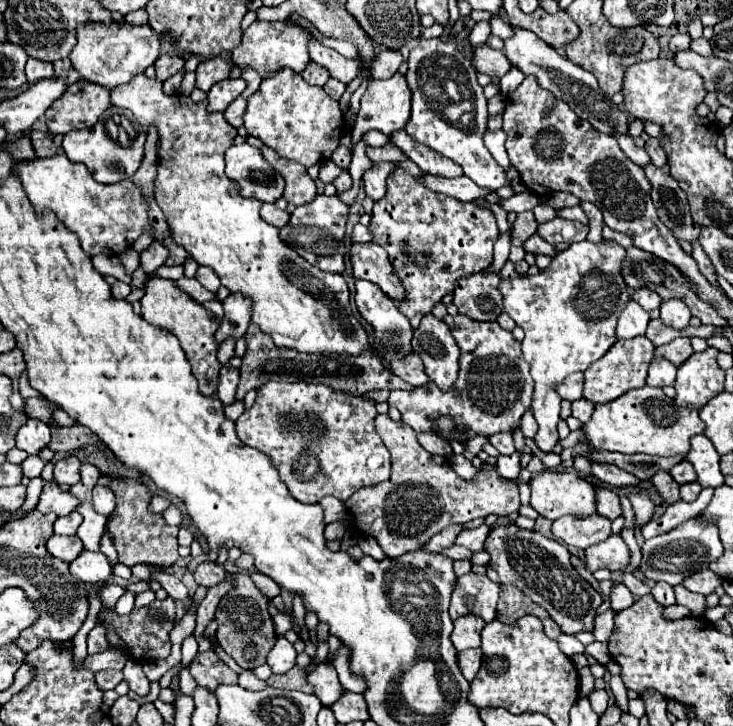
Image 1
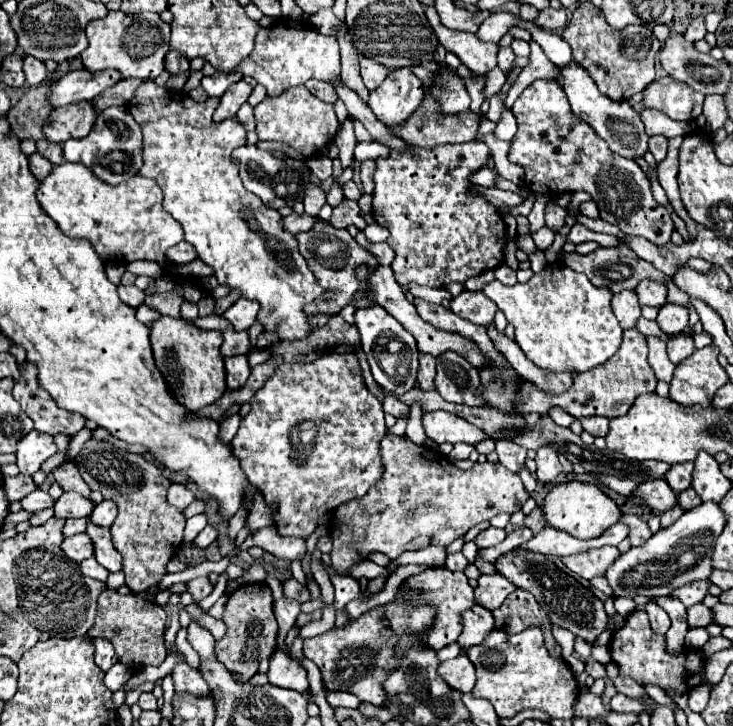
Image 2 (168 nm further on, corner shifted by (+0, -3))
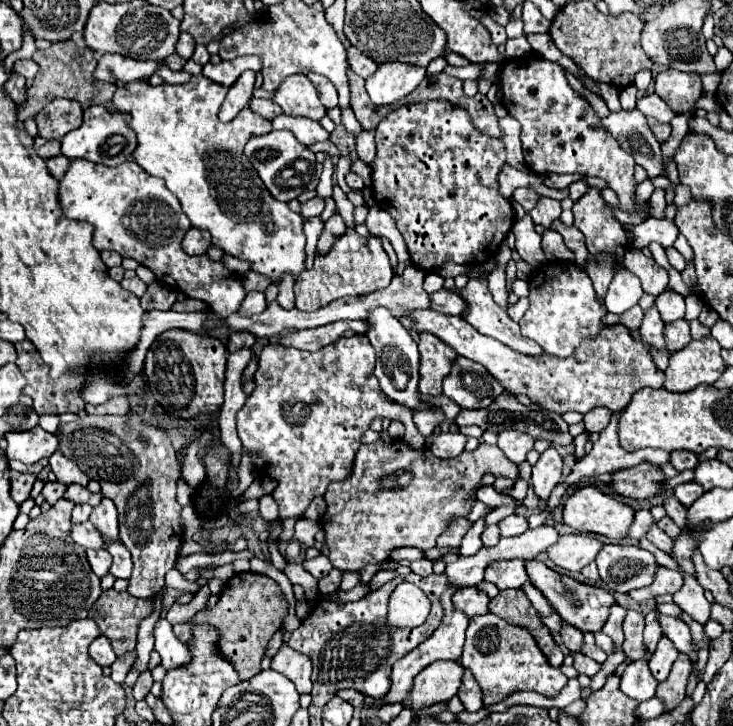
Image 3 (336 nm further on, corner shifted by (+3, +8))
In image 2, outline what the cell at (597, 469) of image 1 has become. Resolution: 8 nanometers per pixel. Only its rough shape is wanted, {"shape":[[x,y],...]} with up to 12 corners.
{"shape":[[664,479],[642,483],[634,495],[660,513],[678,505]]}

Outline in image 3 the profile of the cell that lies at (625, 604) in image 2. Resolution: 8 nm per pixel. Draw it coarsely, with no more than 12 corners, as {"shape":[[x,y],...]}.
{"shape":[[659,568],[649,588],[631,590],[637,602],[659,594],[675,594],[683,586],[679,570]]}

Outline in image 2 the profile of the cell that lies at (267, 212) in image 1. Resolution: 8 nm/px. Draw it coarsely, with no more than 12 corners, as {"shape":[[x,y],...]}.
{"shape":[[292,213],[284,217],[290,233],[310,231],[316,223],[312,215]]}

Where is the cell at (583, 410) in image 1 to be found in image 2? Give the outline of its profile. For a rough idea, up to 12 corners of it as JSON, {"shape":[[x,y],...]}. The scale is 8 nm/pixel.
{"shape":[[582,419],[592,437],[606,437],[610,419]]}

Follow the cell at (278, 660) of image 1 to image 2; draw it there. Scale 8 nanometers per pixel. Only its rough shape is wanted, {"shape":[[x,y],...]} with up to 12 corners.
{"shape":[[276,651],[270,683],[298,693],[308,691],[306,669]]}

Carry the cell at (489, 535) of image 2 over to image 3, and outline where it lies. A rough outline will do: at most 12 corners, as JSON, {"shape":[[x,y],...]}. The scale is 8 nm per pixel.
{"shape":[[517,514],[499,520],[501,536],[519,536],[527,530]]}

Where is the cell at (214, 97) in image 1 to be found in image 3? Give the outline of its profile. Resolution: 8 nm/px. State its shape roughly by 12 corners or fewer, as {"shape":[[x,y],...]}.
{"shape":[[243,72],[229,88],[219,120],[233,120],[249,106],[255,72]]}

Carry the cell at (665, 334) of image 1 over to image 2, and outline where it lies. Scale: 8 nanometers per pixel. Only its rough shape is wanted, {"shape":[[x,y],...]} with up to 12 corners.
{"shape":[[644,317],[636,321],[636,329],[642,335],[658,335],[662,341],[670,339],[666,333],[658,331],[656,321]]}

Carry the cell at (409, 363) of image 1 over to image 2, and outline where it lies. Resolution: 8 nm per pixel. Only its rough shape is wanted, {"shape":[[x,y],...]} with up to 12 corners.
{"shape":[[420,355],[418,383],[422,391],[434,389],[436,357]]}

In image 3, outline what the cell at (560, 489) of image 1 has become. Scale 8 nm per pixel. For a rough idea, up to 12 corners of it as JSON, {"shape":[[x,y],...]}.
{"shape":[[579,486],[563,502],[577,532],[625,538],[633,508]]}

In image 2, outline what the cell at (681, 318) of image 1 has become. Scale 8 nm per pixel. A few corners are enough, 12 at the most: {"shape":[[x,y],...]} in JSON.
{"shape":[[666,303],[658,327],[666,335],[678,335],[688,325],[688,309]]}

